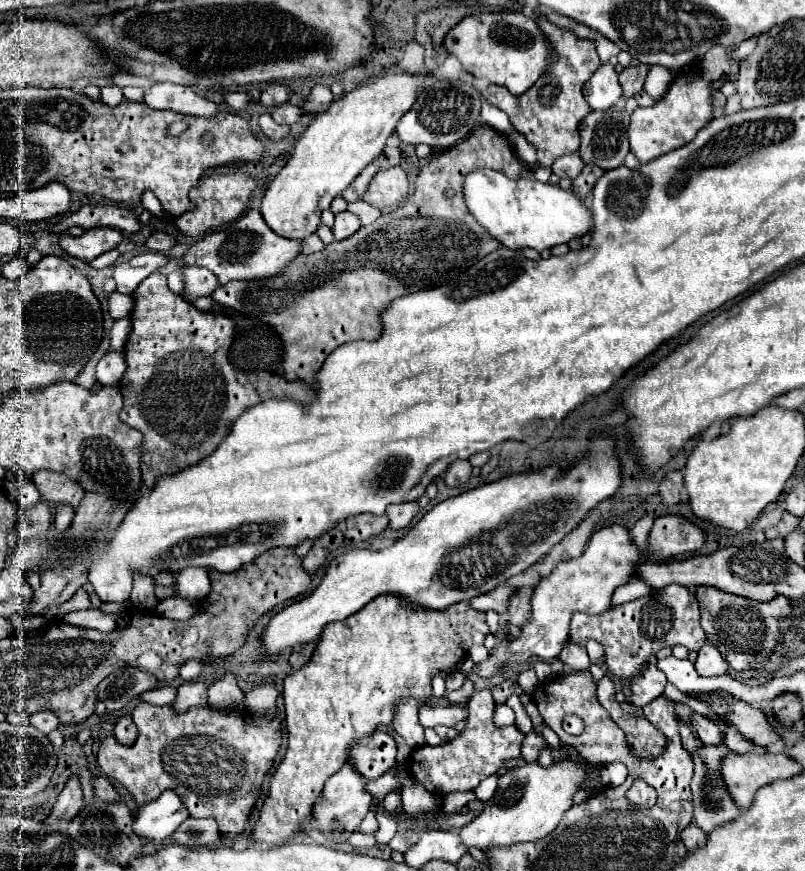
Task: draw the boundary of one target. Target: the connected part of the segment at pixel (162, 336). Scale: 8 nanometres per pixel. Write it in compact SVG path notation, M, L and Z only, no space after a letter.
M160 272L150 274L150 276L148 276L146 280L142 280L140 286L136 288L136 292L134 292L134 310L132 310L132 314L130 314L130 320L132 320L132 332L130 332L130 338L128 338L126 346L124 346L128 370L126 370L124 378L120 380L120 392L122 392L122 396L124 396L124 408L122 408L122 412L120 412L120 420L122 420L124 424L128 424L130 428L134 428L134 430L138 430L138 432L144 434L140 470L142 470L142 480L144 480L144 484L146 484L148 488L154 486L154 482L156 482L158 476L180 472L180 470L184 470L184 468L188 468L188 466L200 462L200 460L206 458L208 454L212 454L212 452L216 450L216 446L220 444L220 440L228 436L228 432L230 432L230 428L232 428L232 422L234 422L244 410L256 406L258 402L264 402L264 400L268 400L268 398L296 398L298 402L308 402L308 400L312 400L312 396L314 396L314 390L312 390L306 382L302 382L302 380L288 382L288 380L284 380L284 378L280 378L280 376L274 376L274 374L270 374L270 372L266 372L266 370L244 372L244 370L234 368L234 366L230 364L230 360L228 360L228 348L230 348L232 336L234 336L234 322L232 322L230 318L226 318L226 316L218 316L218 314L210 314L210 312L200 312L198 308L194 308L190 302L186 302L182 296L174 294L174 292L168 288L166 276L160 274Z

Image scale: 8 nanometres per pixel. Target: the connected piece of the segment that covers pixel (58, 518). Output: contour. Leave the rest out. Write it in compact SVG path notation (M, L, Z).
M56 504L54 508L54 528L58 532L66 532L72 524L74 518L74 508L70 504Z

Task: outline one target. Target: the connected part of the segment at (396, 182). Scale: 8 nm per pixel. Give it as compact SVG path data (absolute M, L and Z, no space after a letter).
M400 166L378 170L372 182L368 184L362 200L384 210L400 206L408 194L408 178Z

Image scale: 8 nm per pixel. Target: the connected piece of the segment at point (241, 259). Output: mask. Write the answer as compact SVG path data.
M248 210L240 220L232 222L228 228L212 232L192 244L182 256L182 262L186 266L208 268L210 272L214 272L220 284L226 284L230 280L252 280L278 274L282 268L288 266L288 262L298 256L300 246L300 240L286 240L278 234L272 234L264 218L260 218L260 210Z

